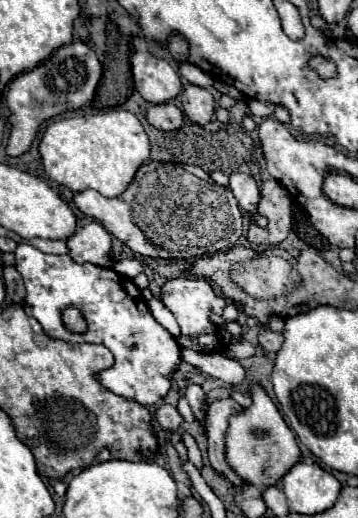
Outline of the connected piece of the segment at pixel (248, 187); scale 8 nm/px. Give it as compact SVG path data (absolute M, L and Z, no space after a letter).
M233 173L233 175L231 175L229 189L233 191L233 195L235 195L239 207L243 207L245 211L249 211L251 217L255 217L257 225L265 227L265 225L267 225L267 219L263 219L263 217L257 213L259 187L257 187L255 179L253 179L251 175L245 175L245 173Z

